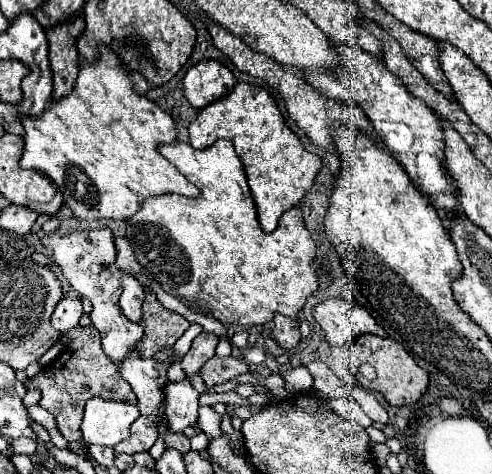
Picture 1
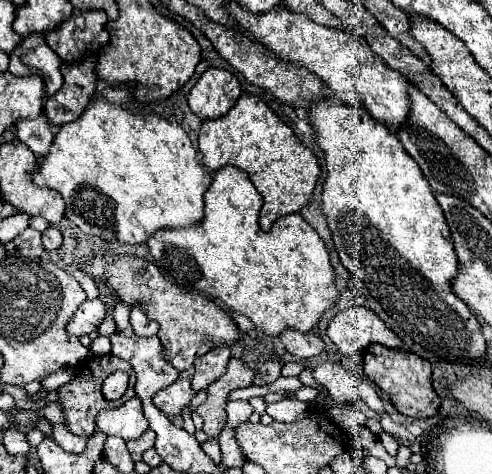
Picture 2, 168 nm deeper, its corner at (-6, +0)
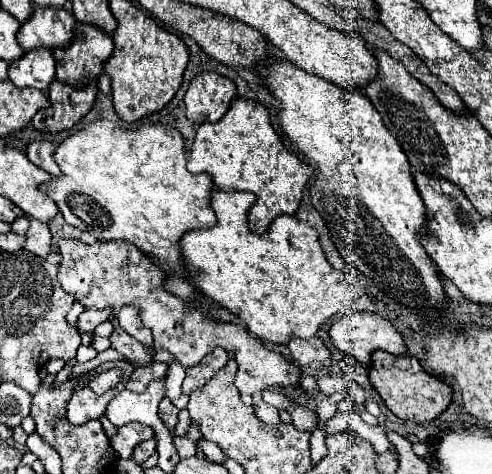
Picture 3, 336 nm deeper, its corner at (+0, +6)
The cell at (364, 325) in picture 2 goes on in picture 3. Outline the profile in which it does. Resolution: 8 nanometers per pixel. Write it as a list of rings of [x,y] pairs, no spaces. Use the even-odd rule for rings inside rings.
[[[370,312],[346,314],[344,318],[336,320],[336,322],[330,326],[330,332],[328,332],[328,334],[330,334],[332,344],[334,344],[338,350],[354,356],[354,358],[356,358],[358,362],[362,362],[362,364],[370,364],[370,354],[372,354],[374,350],[386,350],[386,352],[390,352],[390,354],[394,354],[394,356],[406,354],[406,344],[404,344],[404,340],[402,340],[402,336],[398,334],[398,330],[394,328],[394,324],[392,324],[390,320],[378,316],[378,314],[370,314]]]

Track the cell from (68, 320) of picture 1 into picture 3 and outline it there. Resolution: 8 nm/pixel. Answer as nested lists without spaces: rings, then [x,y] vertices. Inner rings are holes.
[[[86,308],[86,310],[78,316],[78,320],[76,320],[76,328],[78,328],[80,332],[94,332],[94,328],[96,328],[100,322],[108,320],[110,314],[112,314],[110,308],[104,308],[104,310]]]

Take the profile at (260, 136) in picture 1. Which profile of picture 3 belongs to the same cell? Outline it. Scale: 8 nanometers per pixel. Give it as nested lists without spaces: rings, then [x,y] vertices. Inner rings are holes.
[[[236,98],[218,122],[204,122],[198,126],[188,158],[188,170],[210,174],[214,184],[222,190],[254,192],[258,200],[250,210],[248,226],[256,234],[264,234],[276,216],[294,214],[298,210],[302,190],[314,174],[310,164],[304,164],[286,148],[282,136],[270,122],[268,110],[262,104],[244,98]]]

